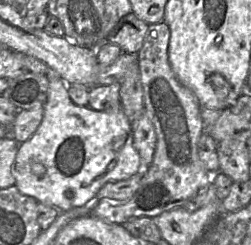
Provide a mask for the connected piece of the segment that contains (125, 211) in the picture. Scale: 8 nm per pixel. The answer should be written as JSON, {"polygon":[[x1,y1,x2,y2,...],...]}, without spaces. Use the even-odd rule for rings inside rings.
{"polygon":[[165,22,149,24,143,46,137,54,145,112,151,119,156,133,153,161,147,169,143,169,140,186,130,200,124,203,111,203,95,199,90,213,95,218,120,225,135,217,154,218,172,209,182,208,202,186,212,182,211,173,205,169,198,156,198,142,204,133,204,123,200,114,201,106,195,94,177,79,171,67,168,55,169,41,170,29]]}

